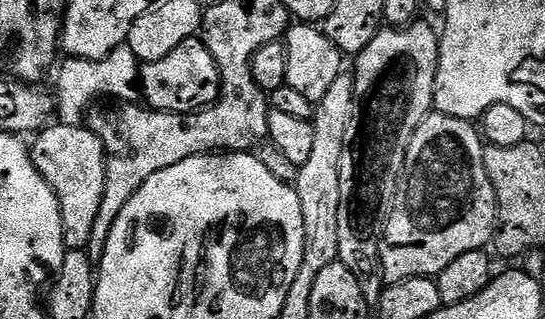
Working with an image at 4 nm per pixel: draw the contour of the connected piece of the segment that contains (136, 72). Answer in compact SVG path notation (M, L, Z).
M127 43L97 61L68 57L65 62L56 77L56 93L54 92L54 109L58 117L60 113L59 120L63 124L81 124L90 106L101 99L115 99L120 103L128 103L135 98L132 96L137 96L141 66Z

